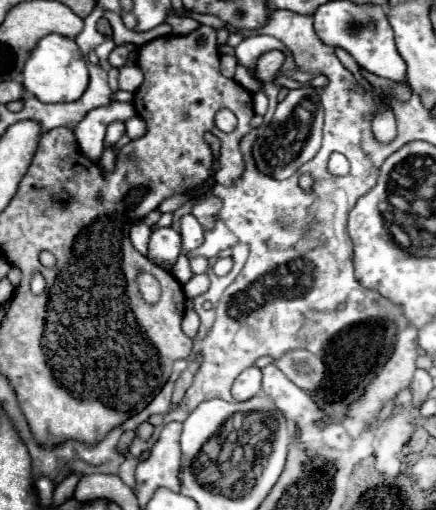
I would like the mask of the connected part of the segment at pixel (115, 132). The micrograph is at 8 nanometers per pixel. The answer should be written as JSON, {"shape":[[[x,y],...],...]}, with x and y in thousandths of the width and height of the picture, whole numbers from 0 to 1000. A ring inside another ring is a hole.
{"shape":[[[257,239],[257,243],[248,247],[243,271],[239,271],[243,286],[261,286],[261,282],[280,271],[280,263],[284,263],[284,243],[280,243],[280,239]]]}

